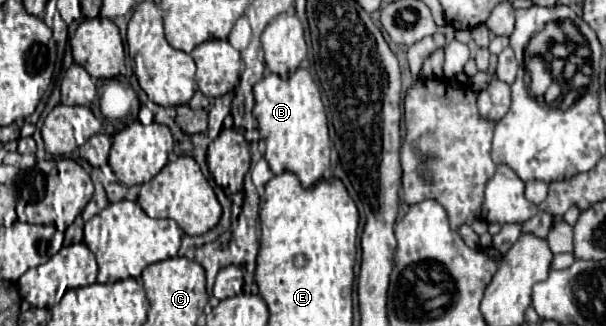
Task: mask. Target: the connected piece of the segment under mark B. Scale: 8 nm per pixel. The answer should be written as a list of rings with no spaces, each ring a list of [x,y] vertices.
[[[299,68],[291,78],[283,80],[277,74],[267,74],[253,88],[255,108],[253,116],[259,122],[259,134],[265,140],[265,160],[273,174],[293,172],[303,188],[315,186],[325,168],[329,168],[329,130],[325,106],[321,102],[319,88],[315,86],[311,74]]]

